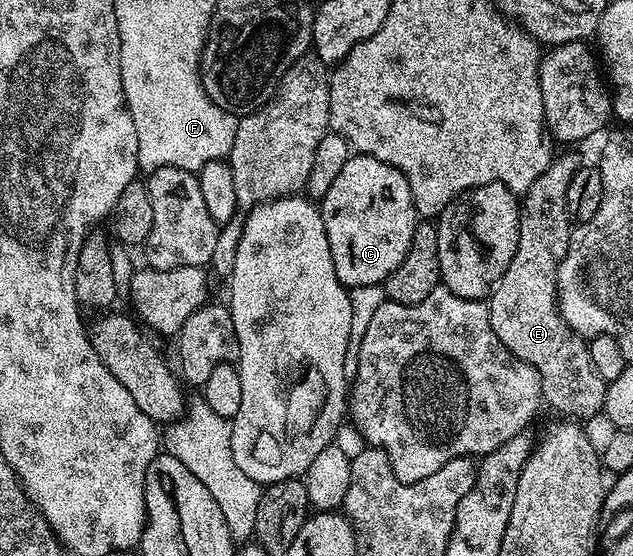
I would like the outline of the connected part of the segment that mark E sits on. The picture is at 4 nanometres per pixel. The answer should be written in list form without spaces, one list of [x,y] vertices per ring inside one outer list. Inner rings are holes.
[[[556,155],[550,166],[533,182],[527,192],[522,193],[519,210],[519,241],[513,254],[513,262],[501,274],[489,297],[491,325],[501,338],[501,342],[514,356],[527,361],[537,370],[543,387],[543,398],[546,407],[556,408],[559,414],[567,418],[583,418],[579,416],[599,416],[603,410],[608,381],[597,374],[593,366],[591,349],[584,337],[571,331],[559,312],[559,263],[567,254],[567,243],[571,240],[573,221],[569,210],[569,182],[573,174],[580,168],[581,160],[575,156]]]

